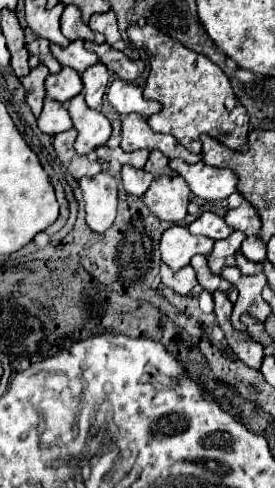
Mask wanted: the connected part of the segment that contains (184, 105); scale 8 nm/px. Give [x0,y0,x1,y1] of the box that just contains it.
[127,23,249,153]

